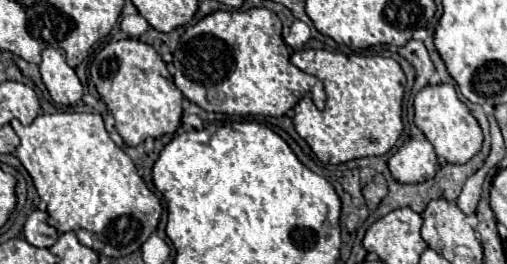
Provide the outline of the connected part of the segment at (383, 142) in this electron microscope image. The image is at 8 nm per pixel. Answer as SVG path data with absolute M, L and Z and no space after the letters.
M324 49L294 51L290 63L324 81L326 107L320 111L312 101L294 107L294 127L322 163L346 163L358 157L388 153L402 135L402 97L406 77L392 57L366 57L330 53Z

